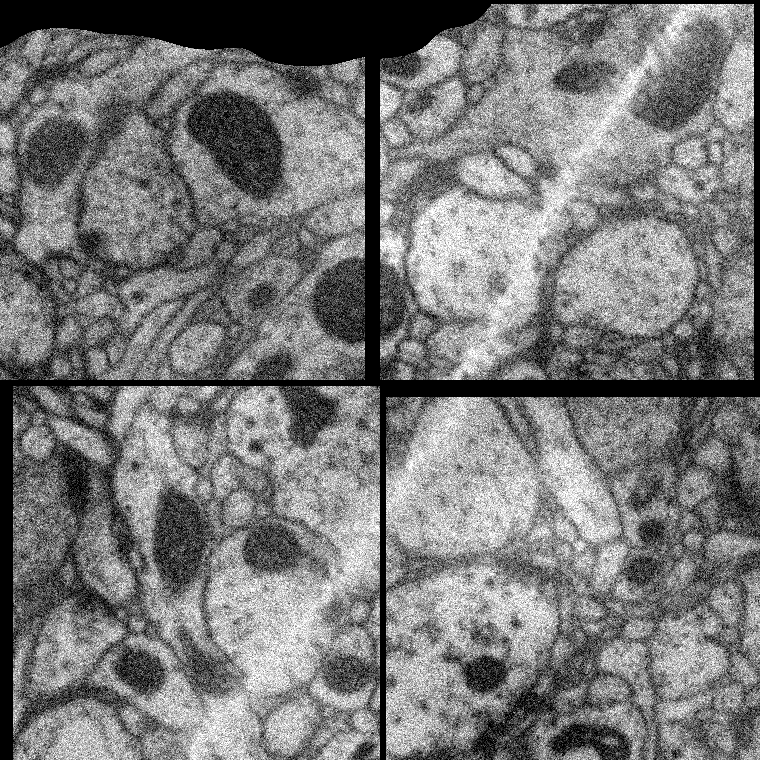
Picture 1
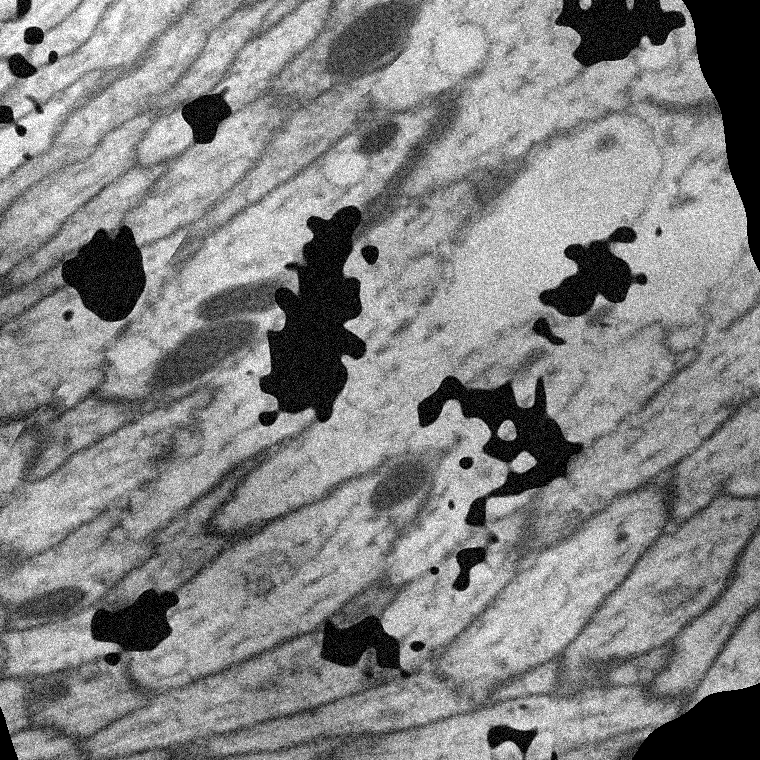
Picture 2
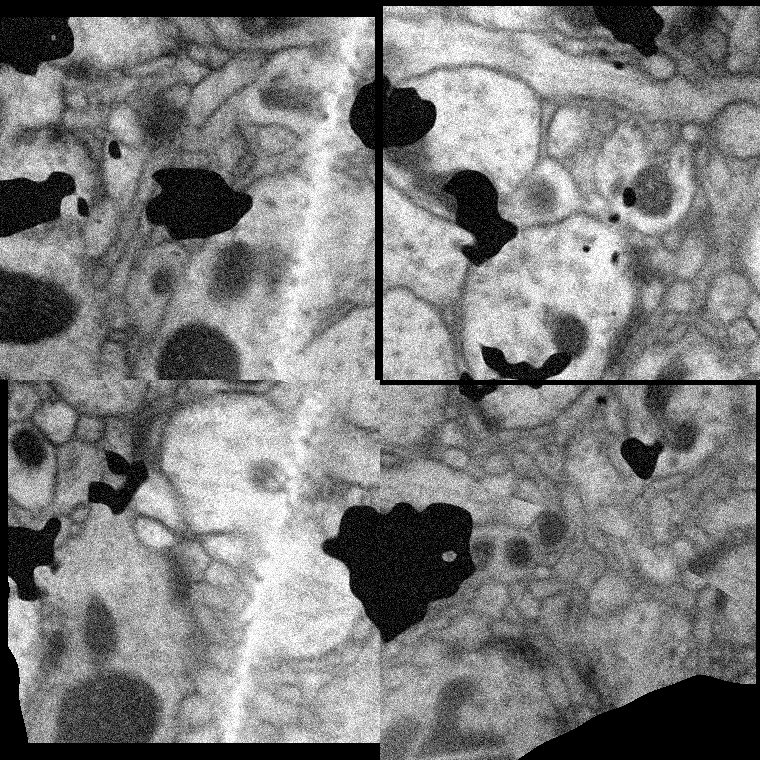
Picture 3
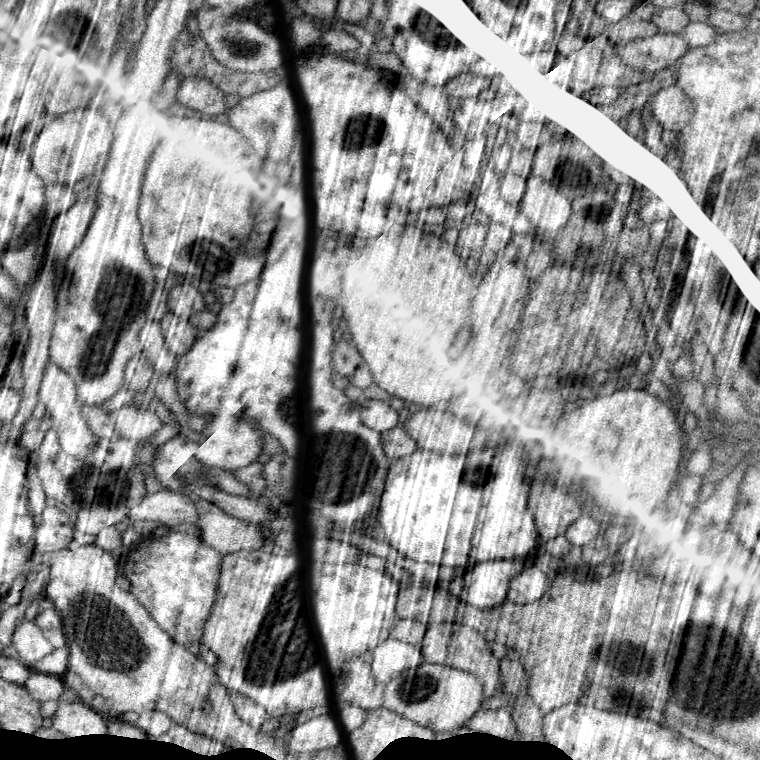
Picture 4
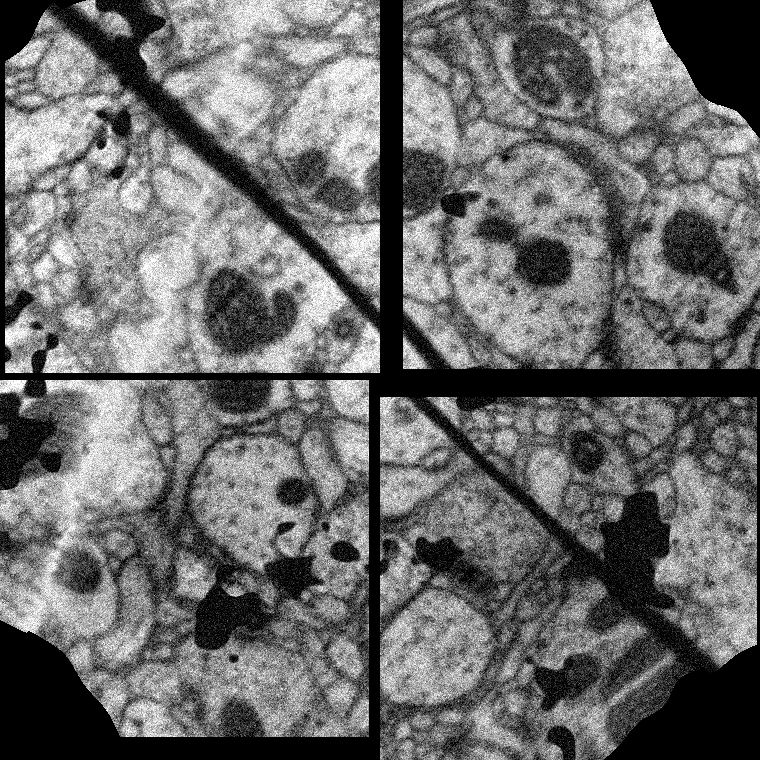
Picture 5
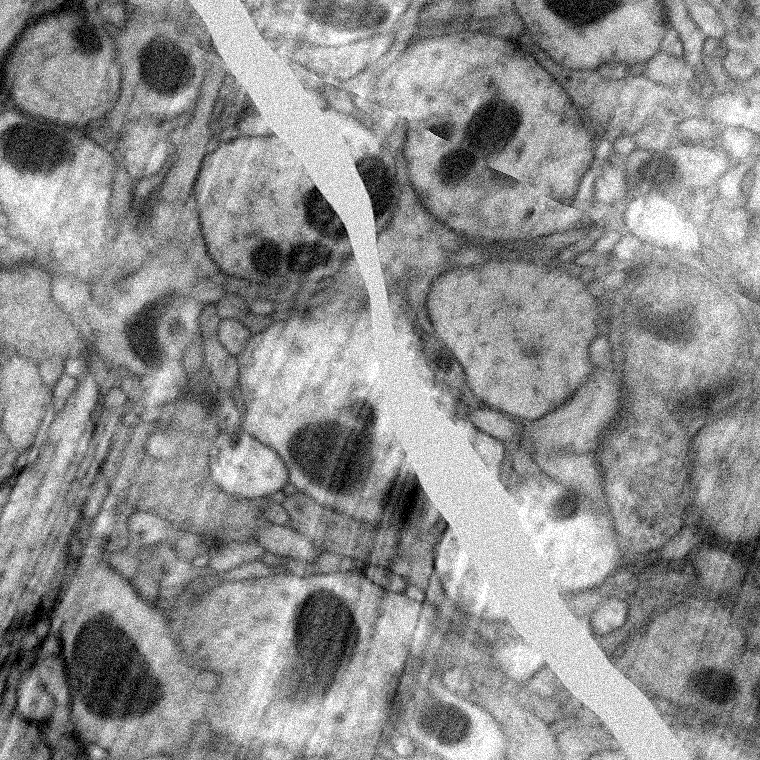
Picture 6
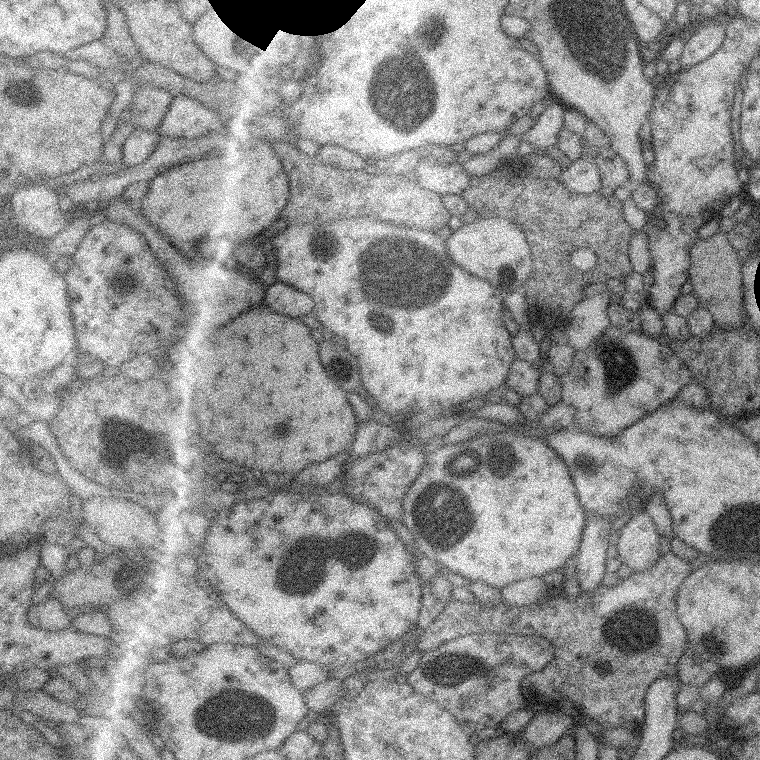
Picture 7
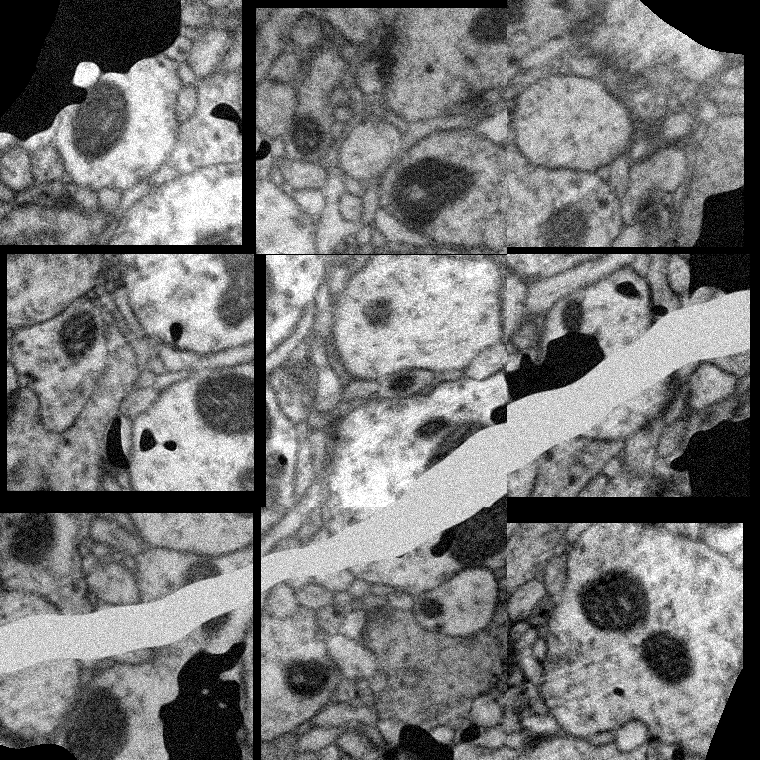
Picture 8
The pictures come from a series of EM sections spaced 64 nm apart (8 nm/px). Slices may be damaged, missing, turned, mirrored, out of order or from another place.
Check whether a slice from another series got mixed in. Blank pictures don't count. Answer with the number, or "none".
2

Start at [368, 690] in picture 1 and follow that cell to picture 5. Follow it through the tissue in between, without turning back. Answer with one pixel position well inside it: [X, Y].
[482, 139]

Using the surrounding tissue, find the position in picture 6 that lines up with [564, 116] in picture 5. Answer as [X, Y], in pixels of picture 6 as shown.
[398, 18]

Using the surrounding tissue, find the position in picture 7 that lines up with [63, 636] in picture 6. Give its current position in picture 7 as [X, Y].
[639, 63]

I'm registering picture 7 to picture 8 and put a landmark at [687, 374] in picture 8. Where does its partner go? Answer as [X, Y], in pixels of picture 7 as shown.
[187, 140]

